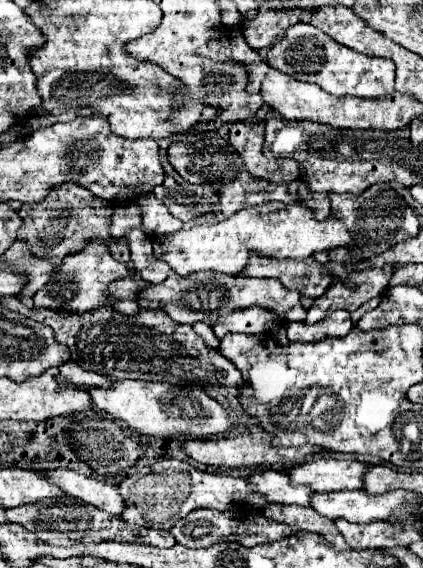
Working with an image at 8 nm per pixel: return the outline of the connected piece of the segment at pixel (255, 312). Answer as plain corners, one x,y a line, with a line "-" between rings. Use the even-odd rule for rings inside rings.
249,306
245,310
235,310
227,316
221,316
213,326
215,336
221,340
229,332
245,332
245,334
265,334
271,326
275,326
275,316
259,306

